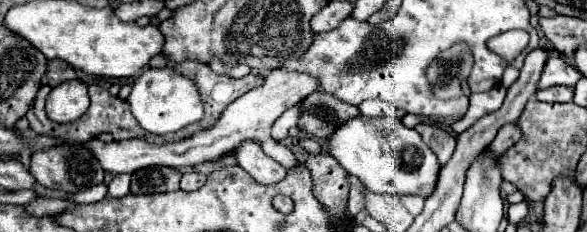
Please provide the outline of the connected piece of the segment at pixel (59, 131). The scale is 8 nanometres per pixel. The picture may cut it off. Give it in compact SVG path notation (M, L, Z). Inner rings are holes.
M48 84L42 86L42 88L38 90L38 94L36 94L36 98L34 98L28 114L26 114L26 118L28 118L28 122L30 122L30 128L32 128L36 134L46 134L46 136L62 138L62 140L74 140L74 142L80 142L80 144L88 142L90 138L96 138L96 136L102 134L102 132L110 132L116 142L130 140L130 138L146 138L146 136L144 136L146 132L144 132L144 130L136 124L136 120L132 118L130 106L126 104L126 100L120 100L118 96L110 96L108 90L104 90L102 86L90 86L90 100L92 100L92 104L90 104L88 112L86 112L82 118L78 118L78 120L74 120L74 122L66 122L66 124L52 122L52 120L48 118L45 110L46 98L51 89Z

